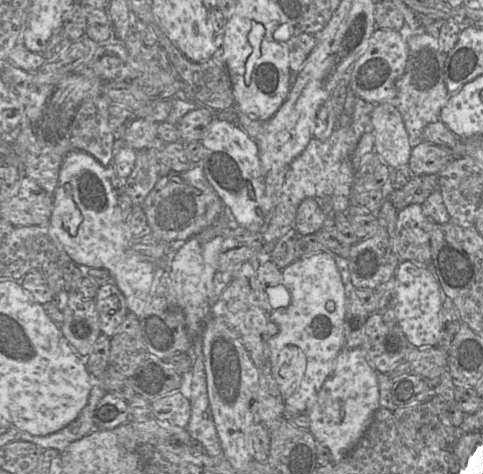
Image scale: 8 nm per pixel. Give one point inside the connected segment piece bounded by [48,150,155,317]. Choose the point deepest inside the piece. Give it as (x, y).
(86, 221)

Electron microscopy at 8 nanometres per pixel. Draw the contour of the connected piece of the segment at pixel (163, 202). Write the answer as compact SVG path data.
M203 167L170 171L158 179L142 203L149 230L161 241L186 241L215 225L226 214L224 205L205 177Z

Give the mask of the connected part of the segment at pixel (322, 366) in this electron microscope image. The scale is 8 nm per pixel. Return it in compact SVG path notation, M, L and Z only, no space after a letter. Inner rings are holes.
M315 252L310 255L306 255L304 257L296 259L286 268L282 269L282 283L287 288L290 294L290 302L286 307L274 309L269 314L270 320L277 325L278 332L274 336L269 338L268 347L271 355L271 363L274 371L274 376L284 399L287 413L299 411L309 412L312 409L315 402L317 401L317 398L325 381L328 379L334 369L337 356L344 349L344 321L346 314L347 293L339 269L336 265L335 257L333 255L336 254L331 254L329 252Z

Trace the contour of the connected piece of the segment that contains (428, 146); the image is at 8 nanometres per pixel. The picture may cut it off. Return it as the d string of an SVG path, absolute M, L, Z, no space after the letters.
M421 142L412 148L408 166L414 176L439 174L454 158L435 144Z

